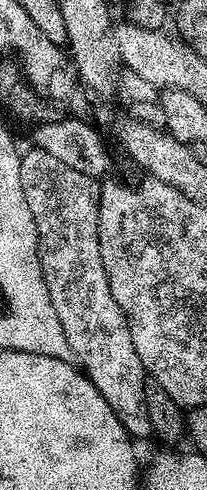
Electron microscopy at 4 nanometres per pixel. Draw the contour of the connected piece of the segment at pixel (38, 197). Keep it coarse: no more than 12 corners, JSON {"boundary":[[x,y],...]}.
{"boundary":[[37,148],[19,182],[73,360],[130,437],[147,373],[99,254],[98,181]]}

